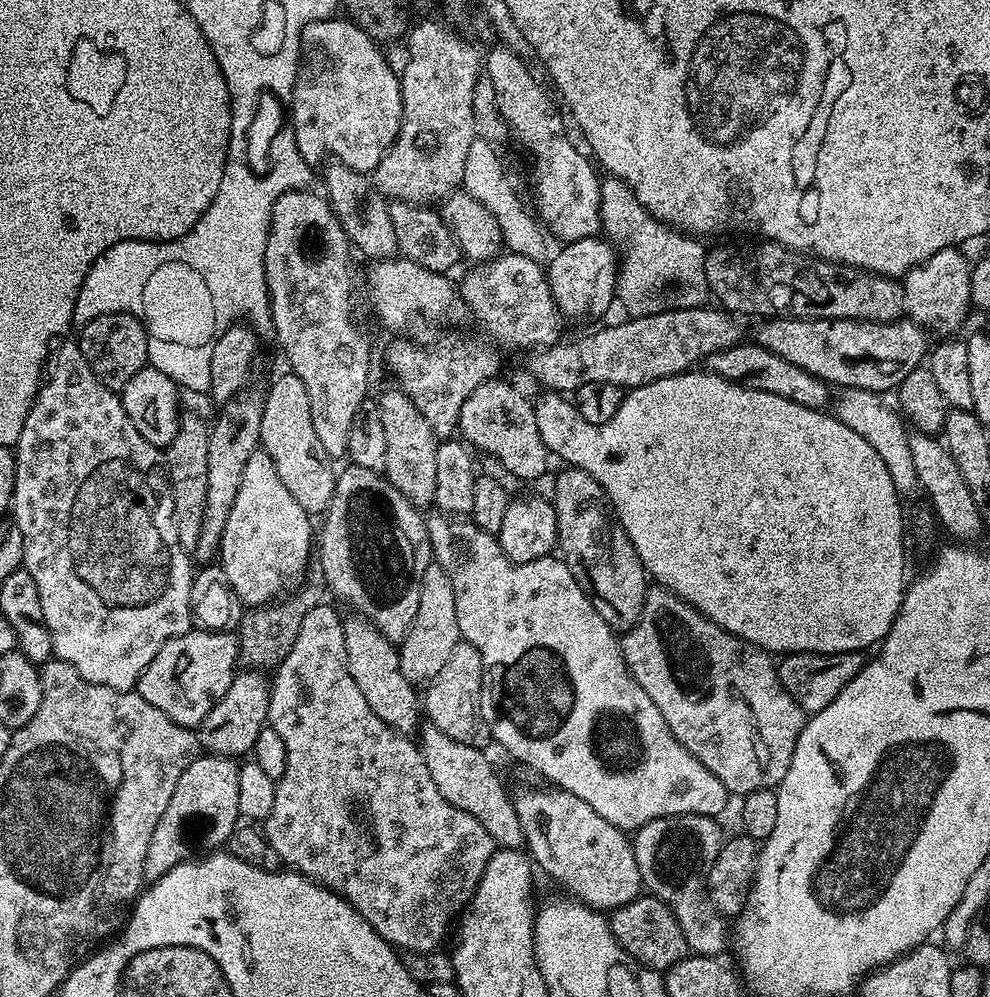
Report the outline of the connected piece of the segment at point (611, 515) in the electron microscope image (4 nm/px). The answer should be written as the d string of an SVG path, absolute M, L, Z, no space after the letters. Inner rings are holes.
M571 466L561 467L552 488L551 502L556 507L558 522L558 552L564 565L574 574L578 586L590 598L594 610L617 633L633 628L644 609L644 595L650 587L649 577L642 562L626 538L616 511L608 500L606 490L586 470ZM561 552L561 553L560 553Z

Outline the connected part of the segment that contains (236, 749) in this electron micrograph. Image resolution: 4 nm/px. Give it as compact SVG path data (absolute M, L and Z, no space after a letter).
M237 671L230 682L230 690L222 694L220 701L210 710L210 714L206 714L206 718L198 725L201 749L214 756L247 757L254 742L258 742L258 734L268 723L271 693L269 677L263 671Z

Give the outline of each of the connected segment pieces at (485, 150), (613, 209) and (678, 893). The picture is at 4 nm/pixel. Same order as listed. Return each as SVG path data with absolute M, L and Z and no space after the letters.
M477 138L470 146L470 154L466 154L466 170L462 188L478 202L482 202L486 210L490 210L490 214L498 222L504 239L503 247L507 251L517 252L526 258L539 261L543 261L549 255L548 244L544 241L545 229L538 223L535 215L528 216L519 194L516 193L511 180L504 173L504 164L500 161L499 154L484 141L484 138Z
M605 175L600 181L600 222L605 237L618 249L619 255L624 256L634 263L640 264L643 260L660 260L660 280L624 280L617 279L616 300L625 308L629 317L648 316L652 312L662 312L673 304L678 308L699 308L709 299L708 283L704 273L705 245L699 239L685 234L679 230L673 230L655 220L634 198L630 186L622 182L617 176Z
M686 814L685 816L667 816L654 818L654 822L646 822L646 826L635 829L631 837L634 858L638 862L640 883L651 895L657 896L670 906L670 910L678 918L678 926L682 926L682 934L686 934L689 949L698 956L719 957L720 951L730 944L730 924L720 911L714 907L706 891L705 877L712 863L718 858L720 848L726 839L720 833L717 821L710 816Z

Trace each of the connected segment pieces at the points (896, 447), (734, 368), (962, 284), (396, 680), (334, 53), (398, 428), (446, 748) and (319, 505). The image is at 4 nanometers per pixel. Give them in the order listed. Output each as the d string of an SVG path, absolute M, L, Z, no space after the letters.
M846 388L839 395L840 397L837 400L835 397L834 400L835 416L843 424L850 426L850 430L854 430L854 434L866 438L866 442L870 442L870 446L874 446L874 450L878 454L878 458L882 458L886 470L890 470L890 478L901 497L908 498L918 492L920 488L918 470L914 470L914 454L910 454L910 446L908 445L910 432L901 413L895 407L892 409L890 405L884 404L885 397L879 392Z
M741 342L722 352L710 354L706 361L706 368L715 376L726 378L738 386L746 386L750 390L762 390L766 394L778 394L778 398L790 398L798 402L798 406L824 410L830 404L829 385L814 374L802 370L802 366L794 366L794 362L786 362L786 358L778 358L778 354L770 354L770 350L754 342L748 344Z
M959 247L943 248L938 254L930 254L918 266L905 272L902 277L904 286L904 316L919 324L921 328L937 337L948 338L964 324L968 308L972 303L972 264L963 256Z
M348 614L343 621L350 678L354 678L358 690L362 690L362 698L370 702L370 710L374 710L386 726L396 732L415 733L422 724L422 700L417 689L406 682L406 674L402 674L397 645L387 640L365 616Z
M329 18L322 24L314 24L308 28L307 41L305 44L305 49L307 49L306 59L299 69L296 77L296 85L292 88L292 98L290 101L290 134L296 139L296 151L302 154L302 158L309 166L316 166L316 163L320 160L320 151L325 148L325 150L332 155L332 158L335 158L346 167L350 167L354 171L363 174L371 174L378 166L378 162L382 162L384 155L391 150L392 143L396 141L396 136L400 132L400 123L402 122L402 114L404 113L402 94L400 93L400 77L397 69L392 69L391 66L388 65L387 58L380 53L381 45L377 43L377 41L368 36L358 25L353 24L351 19L340 19L341 18Z
M392 386L378 396L378 407L382 414L382 426L386 426L386 466L383 475L412 505L421 510L427 509L427 504L431 505L434 501L434 486L438 479L438 437L430 422L422 418L414 402L410 402L399 387Z
M431 726L419 729L418 747L426 762L426 770L430 770L430 778L434 778L434 786L438 786L438 794L442 794L450 806L466 810L466 814L470 814L470 818L474 818L481 824L482 830L490 834L493 845L501 848L525 847L524 831L522 822L518 822L515 799L511 795L508 797L495 766L488 761L487 751L454 742L454 738Z
M285 371L285 376L280 376L264 396L264 409L262 410L262 426L260 427L260 448L274 462L278 470L278 478L282 478L282 486L294 494L294 502L302 506L302 510L309 514L327 513L332 495L336 489L337 469L332 469L333 457L322 450L322 442L318 442L318 434L314 431L314 418L310 418L310 397L306 395L306 382L298 378L295 372Z

